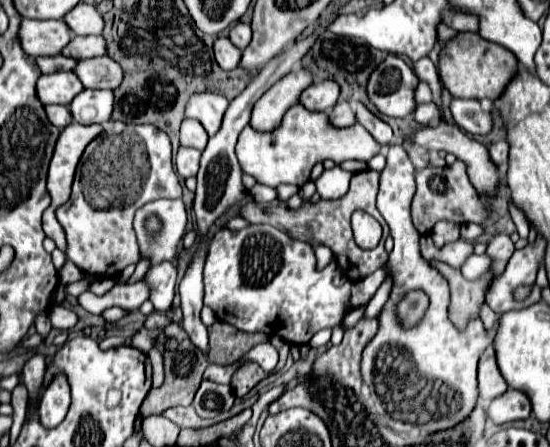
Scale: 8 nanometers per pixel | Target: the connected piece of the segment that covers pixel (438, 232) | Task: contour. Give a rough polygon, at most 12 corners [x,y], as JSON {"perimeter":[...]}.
{"perimeter":[[439,221],[431,239],[435,247],[461,239],[461,225]]}

